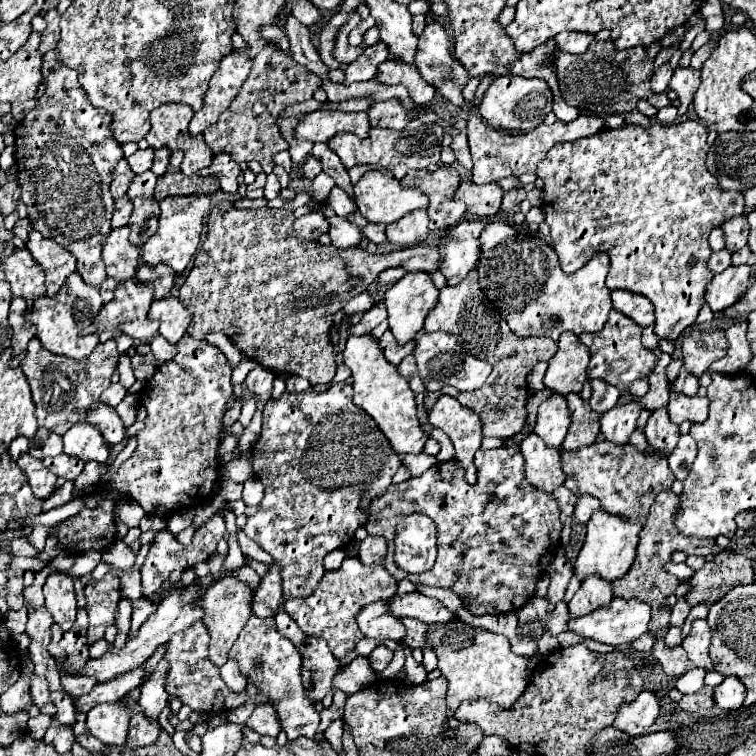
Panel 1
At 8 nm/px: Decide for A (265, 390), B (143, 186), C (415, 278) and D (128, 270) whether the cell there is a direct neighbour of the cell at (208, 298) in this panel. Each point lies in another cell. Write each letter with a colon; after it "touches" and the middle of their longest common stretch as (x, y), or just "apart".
A: touches (267, 369)
B: apart
C: touches (419, 270)
D: apart

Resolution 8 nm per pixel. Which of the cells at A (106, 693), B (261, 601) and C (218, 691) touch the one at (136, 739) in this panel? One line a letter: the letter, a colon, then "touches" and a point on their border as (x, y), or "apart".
A: apart
B: apart
C: apart

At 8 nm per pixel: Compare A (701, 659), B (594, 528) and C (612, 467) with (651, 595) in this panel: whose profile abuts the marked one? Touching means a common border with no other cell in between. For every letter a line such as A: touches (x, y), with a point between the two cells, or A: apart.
A: apart
B: touches (634, 557)
C: touches (652, 505)

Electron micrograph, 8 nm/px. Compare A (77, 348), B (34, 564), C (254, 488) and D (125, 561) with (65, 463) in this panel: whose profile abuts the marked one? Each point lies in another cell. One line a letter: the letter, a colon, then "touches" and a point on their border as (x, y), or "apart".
A: apart
B: apart
C: apart
D: apart

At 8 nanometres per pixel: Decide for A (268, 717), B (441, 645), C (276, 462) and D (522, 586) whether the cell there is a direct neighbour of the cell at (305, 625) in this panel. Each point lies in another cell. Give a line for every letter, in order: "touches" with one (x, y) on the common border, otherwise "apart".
A: apart
B: apart
C: touches (311, 594)
D: touches (390, 573)

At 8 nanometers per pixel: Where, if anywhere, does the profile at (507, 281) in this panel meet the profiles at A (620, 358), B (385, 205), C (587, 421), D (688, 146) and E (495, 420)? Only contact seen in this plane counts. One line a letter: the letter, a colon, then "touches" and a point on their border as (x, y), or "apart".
A: touches (600, 329)
B: apart
C: apart
D: touches (584, 265)
E: touches (504, 318)

